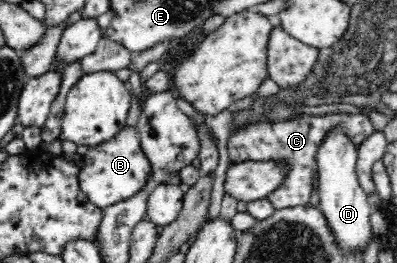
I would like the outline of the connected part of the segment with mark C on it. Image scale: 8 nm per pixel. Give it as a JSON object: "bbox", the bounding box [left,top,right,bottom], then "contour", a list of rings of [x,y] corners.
{"bbox":[226,105,378,209],"contour":[[[360,105],[356,113],[332,113],[325,116],[311,116],[301,114],[283,121],[272,121],[267,117],[260,117],[254,121],[244,123],[240,128],[231,127],[228,144],[226,145],[228,157],[231,162],[284,162],[286,173],[282,183],[267,195],[275,209],[287,207],[308,206],[312,191],[316,189],[318,179],[317,153],[324,139],[340,127],[344,134],[357,147],[364,139],[375,133],[369,113],[378,111],[371,105]]]}

